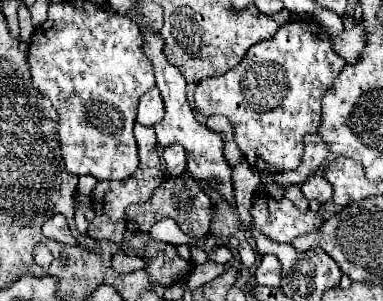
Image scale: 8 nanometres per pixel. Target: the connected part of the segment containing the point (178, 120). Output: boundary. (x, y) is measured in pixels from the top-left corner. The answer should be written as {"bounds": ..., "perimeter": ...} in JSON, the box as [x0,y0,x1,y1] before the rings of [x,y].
{"bounds":[141,28,235,206],"perimeter":[[[141,28],[141,34],[145,38],[145,54],[151,58],[153,68],[155,68],[155,82],[157,88],[161,92],[161,98],[165,102],[165,116],[161,122],[155,124],[155,134],[157,134],[157,142],[159,146],[169,146],[169,144],[181,144],[187,152],[187,172],[199,180],[199,182],[207,182],[217,194],[221,194],[231,206],[235,206],[235,188],[233,188],[233,180],[231,180],[231,164],[225,160],[225,152],[223,152],[223,136],[221,132],[211,132],[205,124],[197,122],[193,112],[191,112],[191,104],[187,100],[185,94],[185,78],[179,74],[179,70],[169,64],[161,52],[163,42],[159,34],[147,32]]]}

